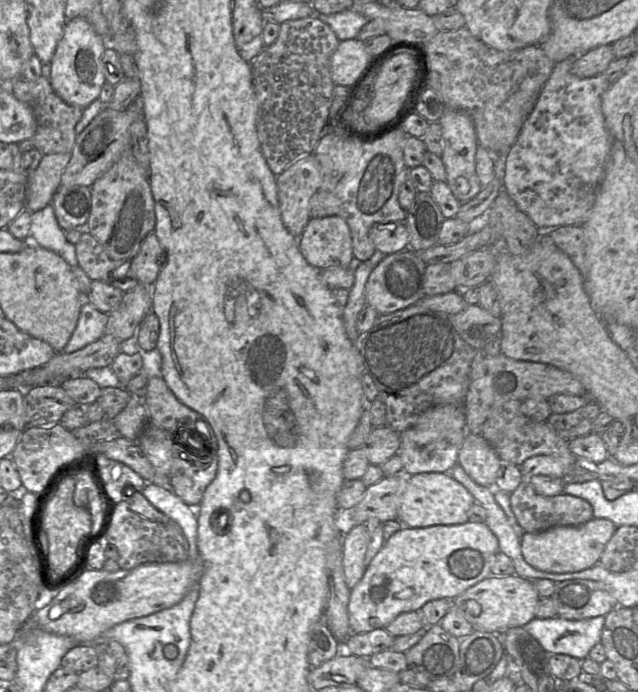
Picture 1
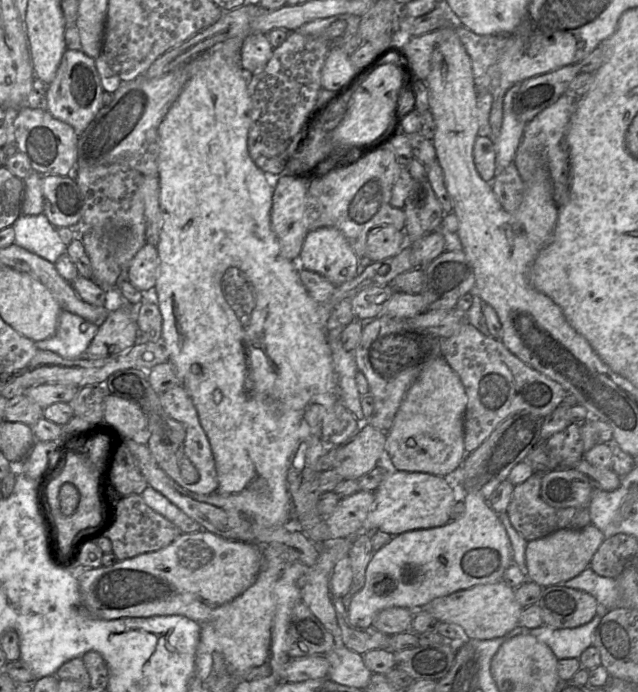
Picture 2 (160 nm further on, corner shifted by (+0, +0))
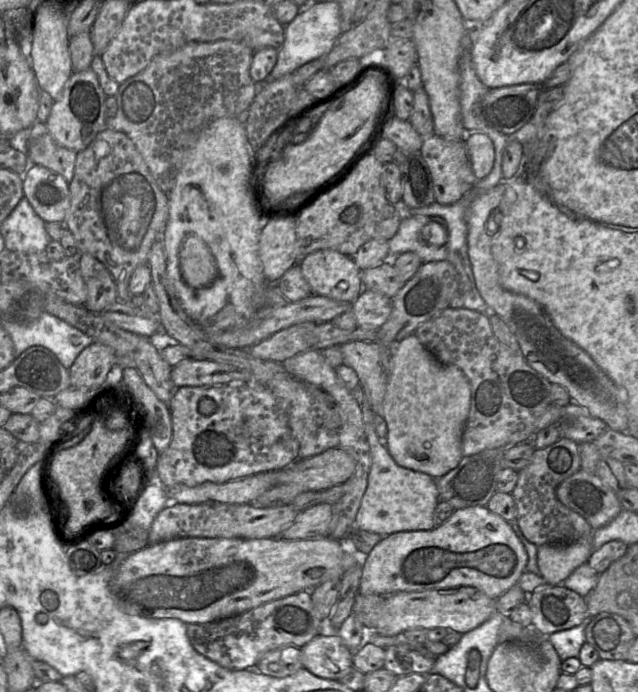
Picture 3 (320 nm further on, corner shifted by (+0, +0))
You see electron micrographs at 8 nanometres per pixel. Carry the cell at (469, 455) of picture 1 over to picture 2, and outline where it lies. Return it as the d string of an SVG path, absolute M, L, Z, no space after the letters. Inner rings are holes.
M466 492L465 511L458 519L436 528L413 530L393 536L390 542L374 553L366 569L365 584L349 603L352 625L368 628L372 626L374 617L384 609L402 607L411 611L418 610L436 598L502 580L504 571L512 563L511 544L506 529L480 492Z

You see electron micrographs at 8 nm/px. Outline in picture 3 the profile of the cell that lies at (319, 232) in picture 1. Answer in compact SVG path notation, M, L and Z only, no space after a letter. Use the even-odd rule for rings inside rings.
M314 251L299 265L312 294L353 303L363 290L362 271L352 257L338 251Z

